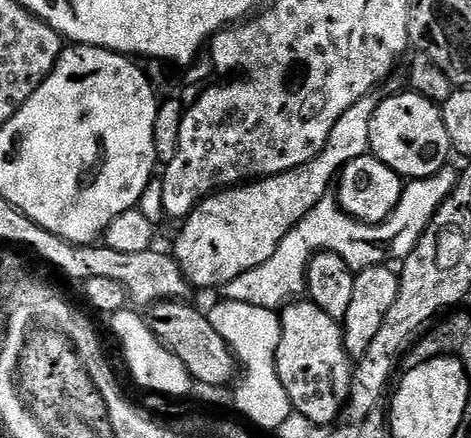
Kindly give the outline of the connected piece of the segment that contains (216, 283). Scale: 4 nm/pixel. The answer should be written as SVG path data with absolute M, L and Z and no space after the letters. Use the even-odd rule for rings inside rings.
M364 96L330 130L326 146L310 162L277 176L245 182L208 197L183 221L174 255L182 274L193 289L216 288L228 284L242 273L257 268L278 250L282 238L323 196L329 195L341 168L354 158L369 155L370 122L381 97ZM332 184L332 185L331 185ZM330 187L330 188L328 188Z

